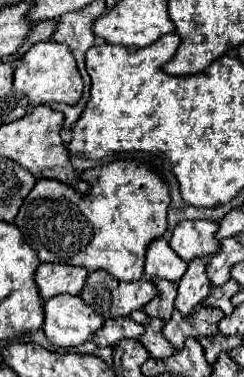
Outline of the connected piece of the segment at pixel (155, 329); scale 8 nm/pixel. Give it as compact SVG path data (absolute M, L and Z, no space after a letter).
M150 319L150 323L146 325L144 335L140 337L140 343L148 349L150 357L154 357L154 359L170 357L170 355L174 355L174 351L176 351L176 349L172 349L170 341L162 335L162 327L164 327L164 321L160 321L160 319Z

